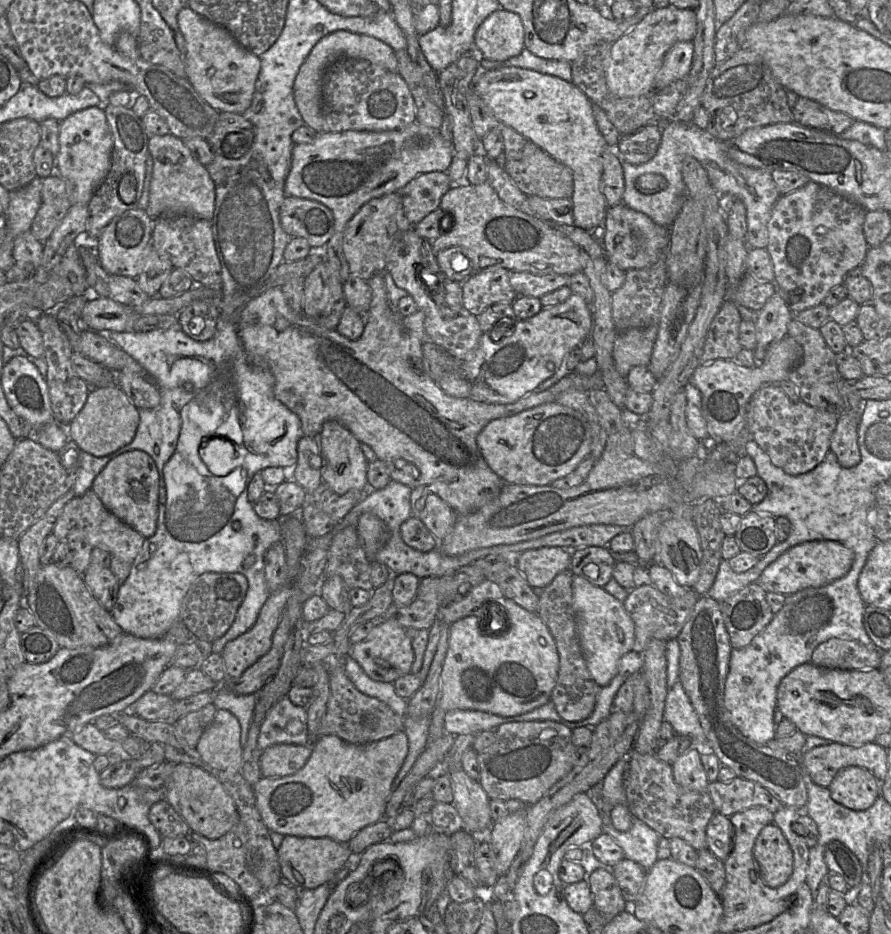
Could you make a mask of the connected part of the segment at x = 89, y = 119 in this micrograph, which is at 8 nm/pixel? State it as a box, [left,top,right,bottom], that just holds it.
[56,107,113,205]

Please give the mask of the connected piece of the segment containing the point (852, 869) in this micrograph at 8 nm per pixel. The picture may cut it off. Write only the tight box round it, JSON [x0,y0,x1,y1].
[824,840,867,890]

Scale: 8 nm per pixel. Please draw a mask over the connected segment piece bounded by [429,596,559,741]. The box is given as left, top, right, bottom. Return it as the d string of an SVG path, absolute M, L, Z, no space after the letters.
M507 596L494 600L493 603L499 603L505 612L499 610L494 616L491 611L481 618L466 616L450 625L429 741L446 733L444 717L448 711L481 710L510 717L532 711L551 699L559 672L559 654L548 627L537 613L524 609Z

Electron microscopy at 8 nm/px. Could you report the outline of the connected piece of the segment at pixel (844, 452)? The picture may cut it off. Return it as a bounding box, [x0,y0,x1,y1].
[830,412,861,467]

